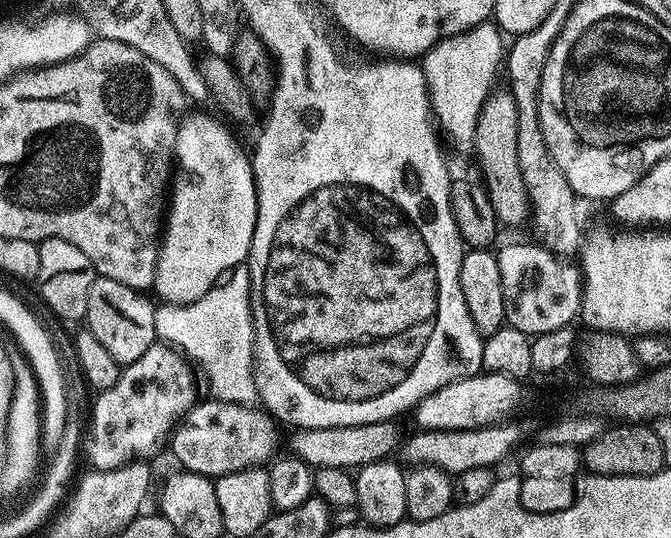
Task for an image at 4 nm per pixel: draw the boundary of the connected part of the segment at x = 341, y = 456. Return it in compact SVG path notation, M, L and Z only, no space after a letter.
M383 420L373 424L363 424L362 426L338 426L337 428L301 428L295 433L291 448L295 455L301 460L305 460L313 469L334 466L335 468L347 468L349 470L359 470L366 464L377 464L379 460L388 460L403 445L406 439L406 432L399 428L396 420Z

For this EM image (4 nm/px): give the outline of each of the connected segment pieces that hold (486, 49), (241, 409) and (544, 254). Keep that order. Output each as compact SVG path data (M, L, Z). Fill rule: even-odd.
M485 22L469 32L438 41L422 58L431 115L458 143L471 145L475 141L478 114L482 114L486 98L494 91L496 71L501 71L505 56L505 37L495 23Z
M208 398L203 404L204 401L180 421L178 431L170 441L170 452L172 448L183 471L215 478L238 470L259 468L277 455L276 443L280 440L276 433L278 424L267 411L246 404L221 403L215 398Z
M529 242L529 244L508 244L504 249L499 249L496 252L496 261L498 262L498 274L502 274L502 298L504 299L504 318L507 327L514 330L522 330L530 338L535 338L540 335L546 334L548 331L558 330L559 328L569 327L573 323L572 319L577 319L580 316L580 298L582 295L582 272L579 267L573 266L571 263L561 262L557 257L553 256L547 248L535 243Z

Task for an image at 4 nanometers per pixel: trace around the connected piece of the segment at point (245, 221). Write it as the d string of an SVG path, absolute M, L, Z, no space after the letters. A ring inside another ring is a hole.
M188 116L179 121L176 130L176 151L174 153L174 179L170 184L170 203L166 208L166 223L162 228L162 243L160 253L156 259L156 273L152 288L166 304L190 304L202 298L214 287L225 274L234 268L241 267L247 261L248 251L254 238L254 226L256 225L256 180L252 177L252 162L247 151L240 149L240 144L215 120L212 116Z

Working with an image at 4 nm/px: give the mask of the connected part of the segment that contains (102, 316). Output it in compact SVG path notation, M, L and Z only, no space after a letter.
M101 276L94 282L94 286L90 286L90 298L86 298L84 320L87 331L92 332L94 338L98 338L98 342L102 342L102 346L106 346L110 358L114 358L122 366L142 358L142 354L146 354L146 350L150 350L150 346L157 343L158 340L154 326L157 305L151 304L144 296L147 295L143 291L130 286L122 286L122 282L114 282L110 278Z

